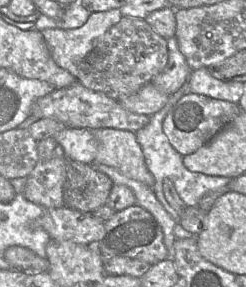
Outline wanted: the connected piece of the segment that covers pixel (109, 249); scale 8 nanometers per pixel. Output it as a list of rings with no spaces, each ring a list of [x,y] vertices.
[[[138,204],[117,211],[104,225],[105,236],[98,242],[103,258],[128,257],[154,265],[169,257],[161,226],[150,212]]]

